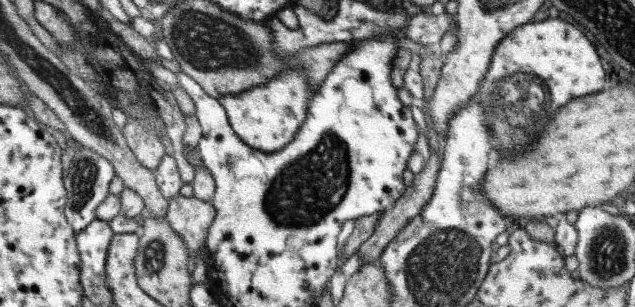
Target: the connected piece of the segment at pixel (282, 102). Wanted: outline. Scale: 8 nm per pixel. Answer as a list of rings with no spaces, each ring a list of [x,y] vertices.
[[[296,66],[280,72],[268,84],[238,94],[229,94],[218,100],[227,110],[235,132],[248,145],[264,152],[276,152],[295,139],[299,129],[309,117],[313,99],[310,87],[312,84],[308,80],[308,72]]]

